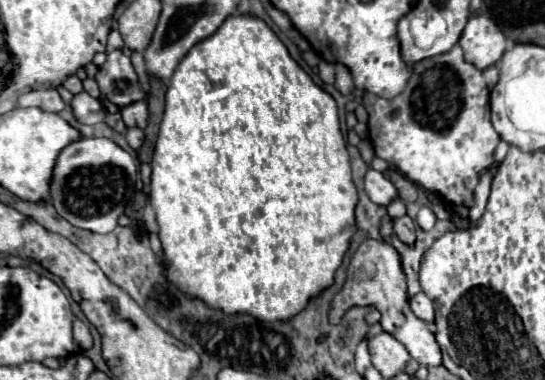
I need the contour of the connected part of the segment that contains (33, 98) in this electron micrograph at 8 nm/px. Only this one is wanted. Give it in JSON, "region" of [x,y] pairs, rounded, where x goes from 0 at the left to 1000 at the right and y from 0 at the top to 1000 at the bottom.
{"region":[[[70,234],[70,239],[55,239],[44,245],[33,261],[33,282],[70,282],[92,297],[106,297],[121,282],[121,271],[114,266],[114,255],[106,250],[103,234]]]}

